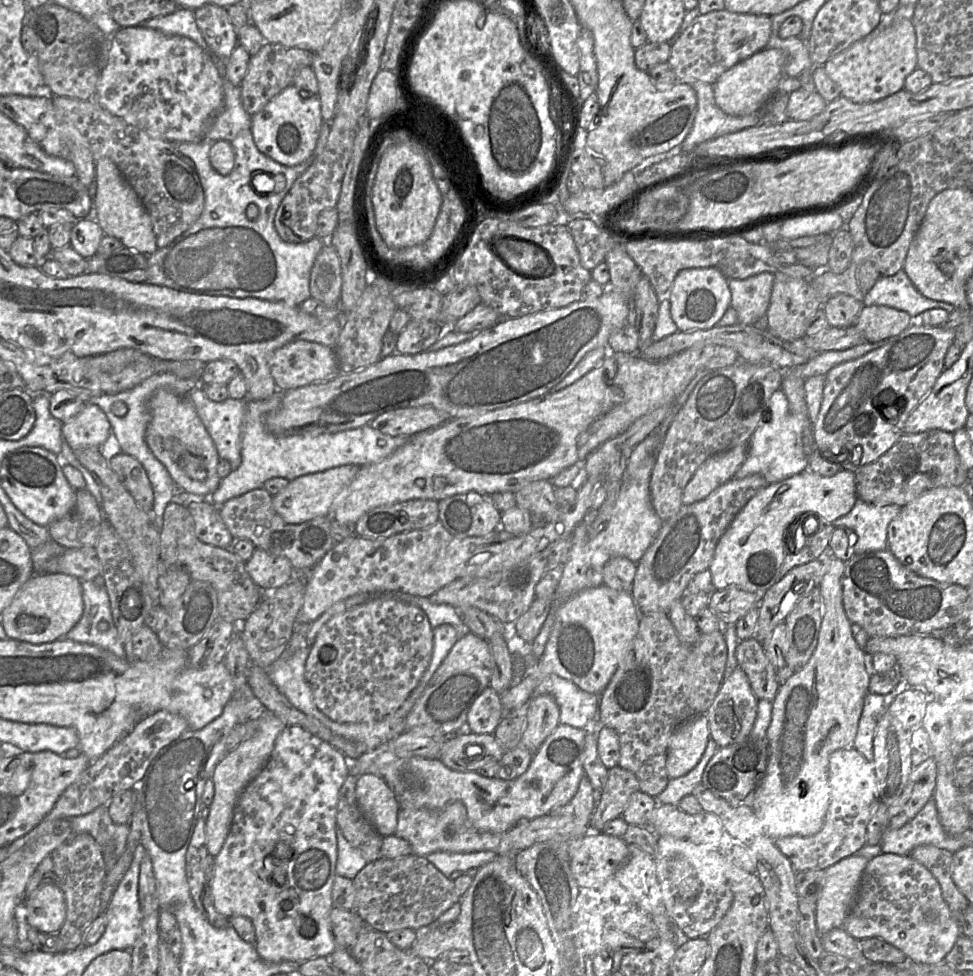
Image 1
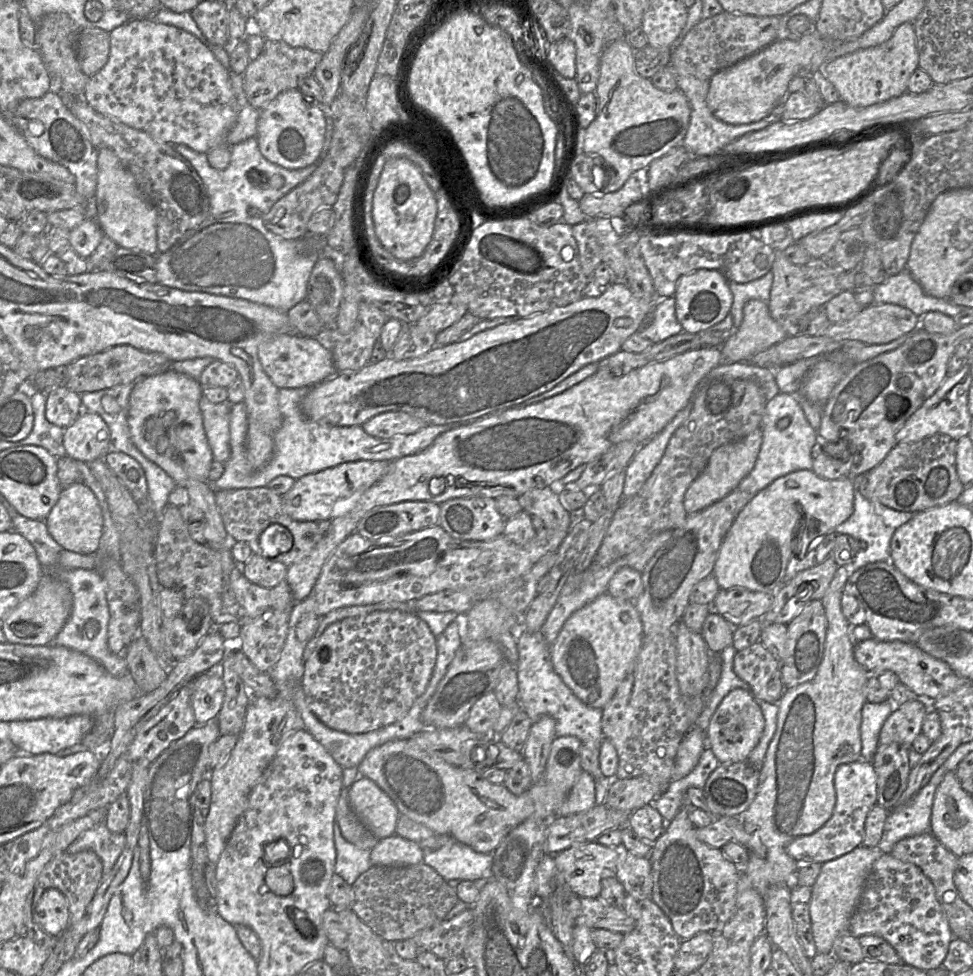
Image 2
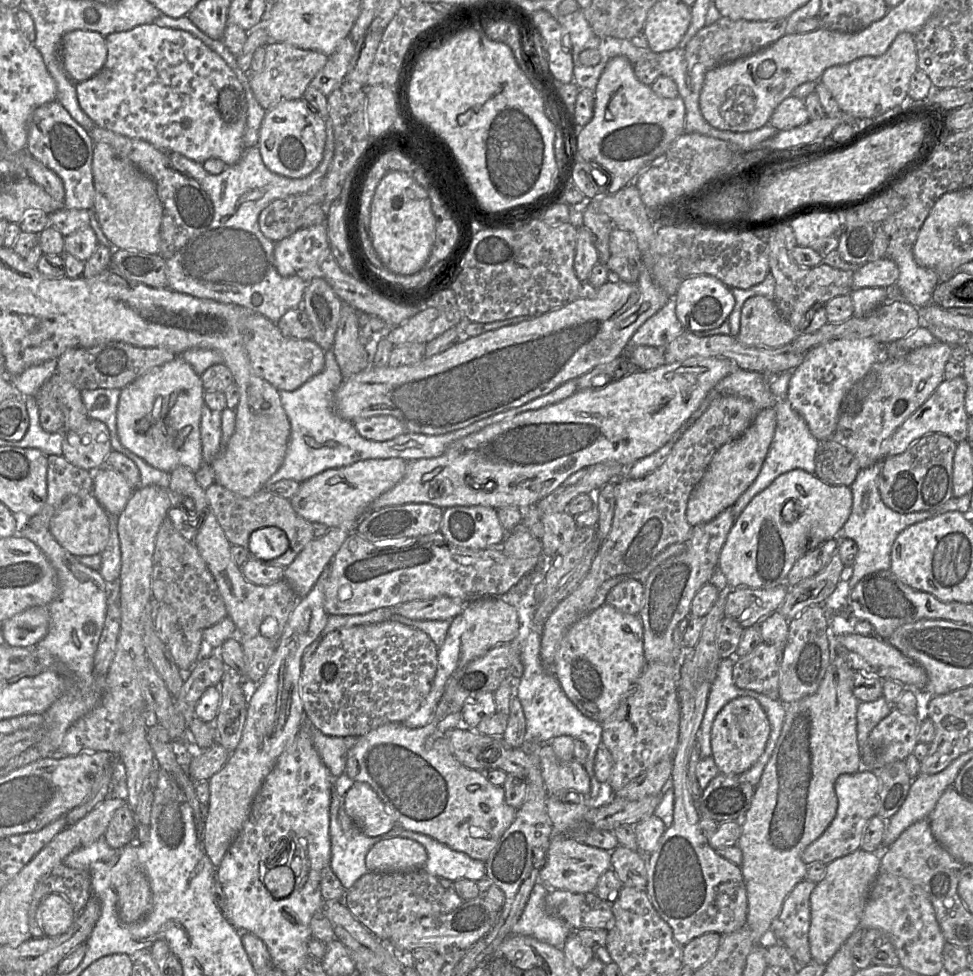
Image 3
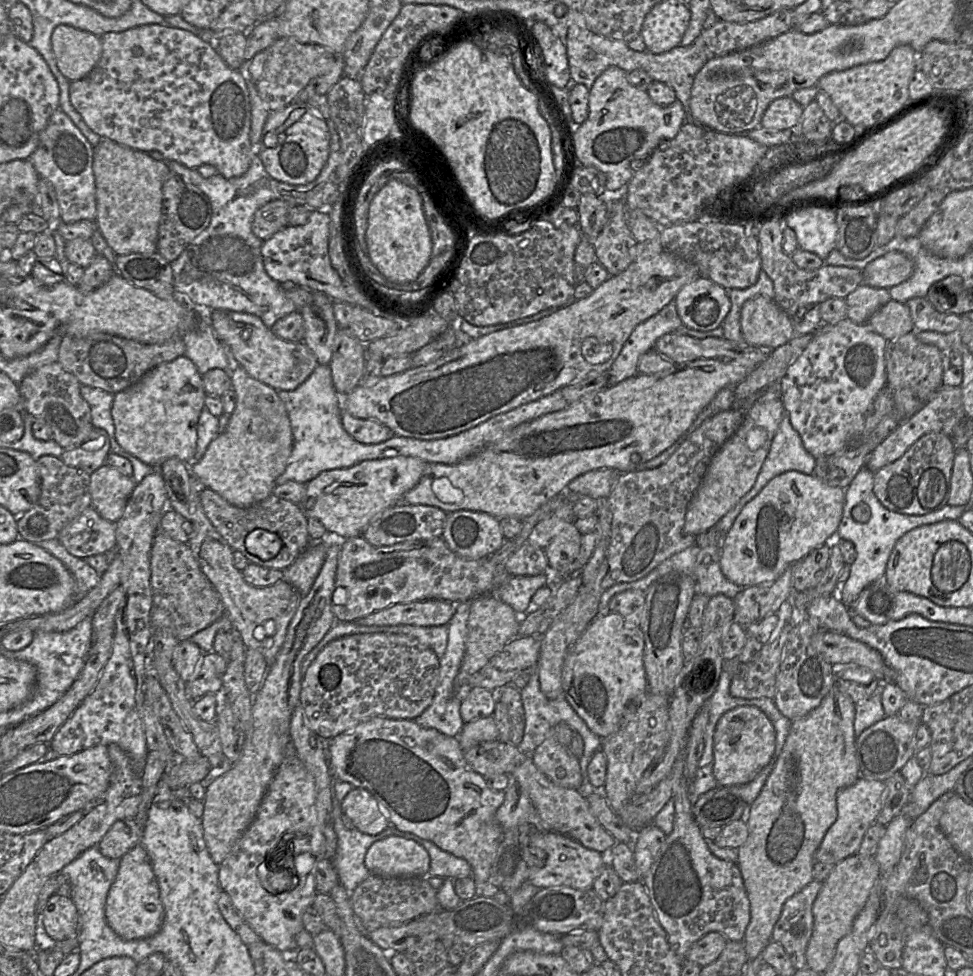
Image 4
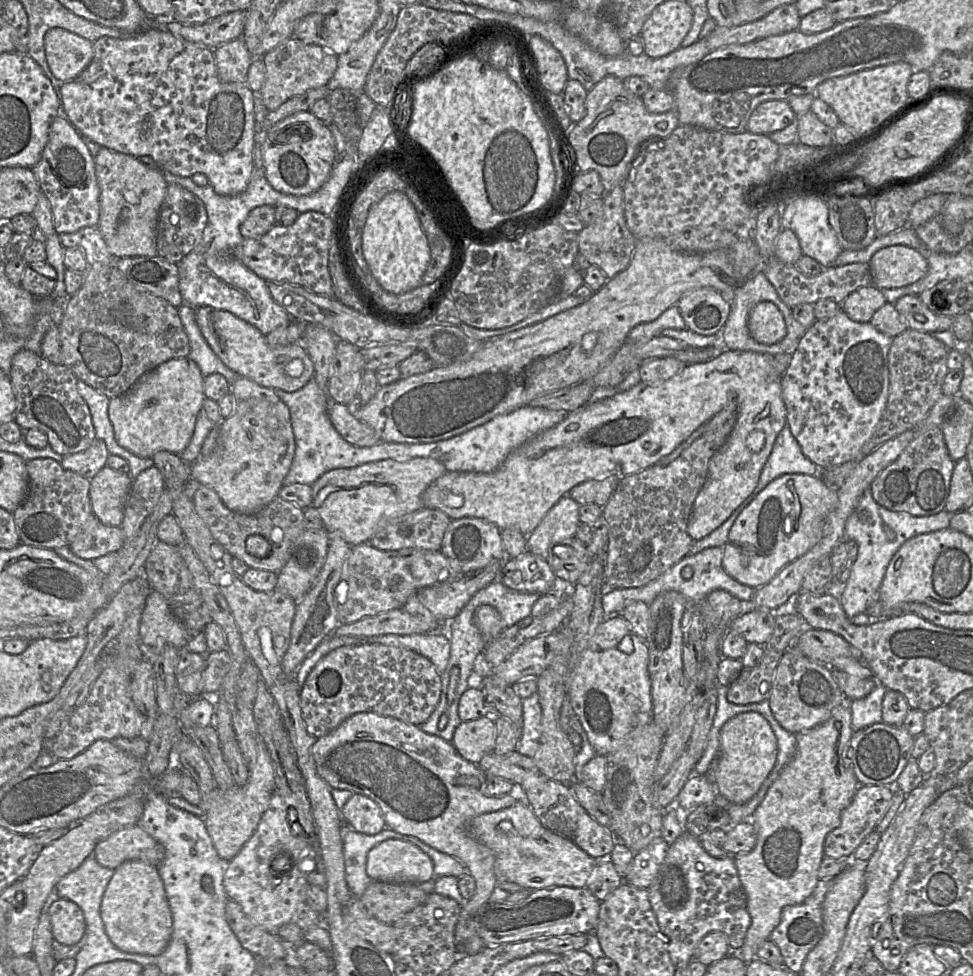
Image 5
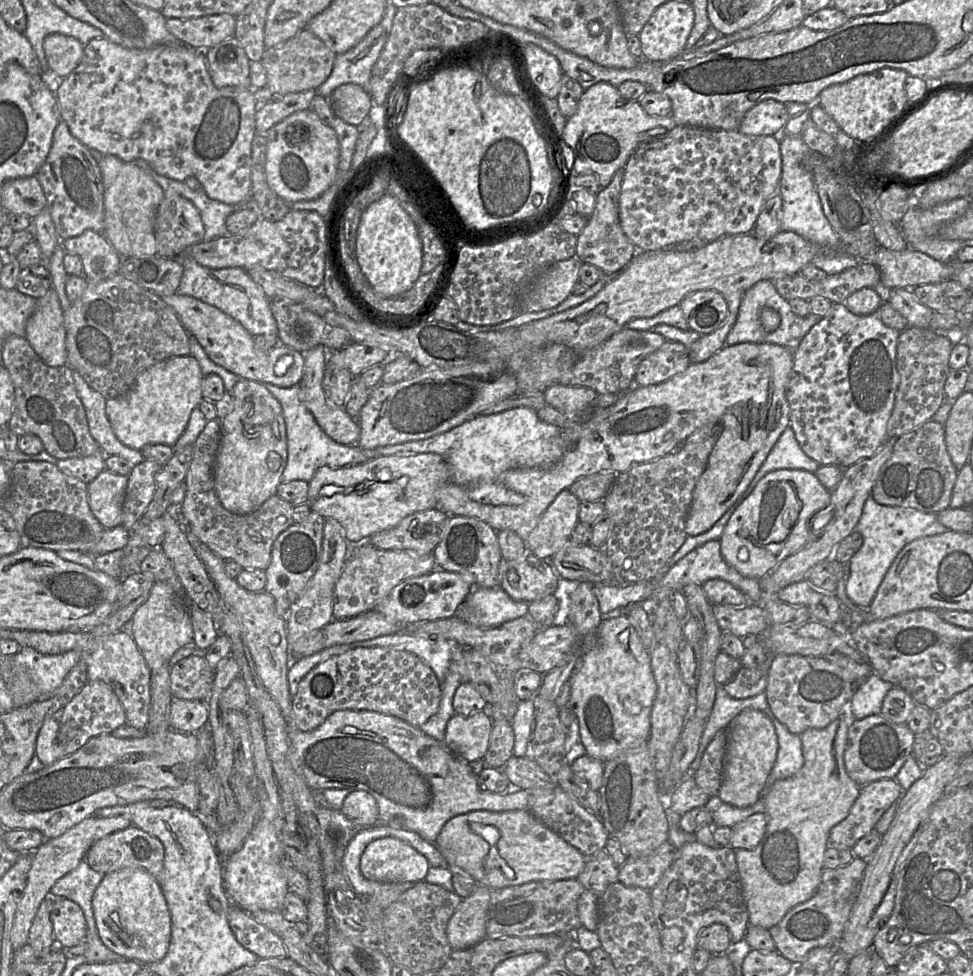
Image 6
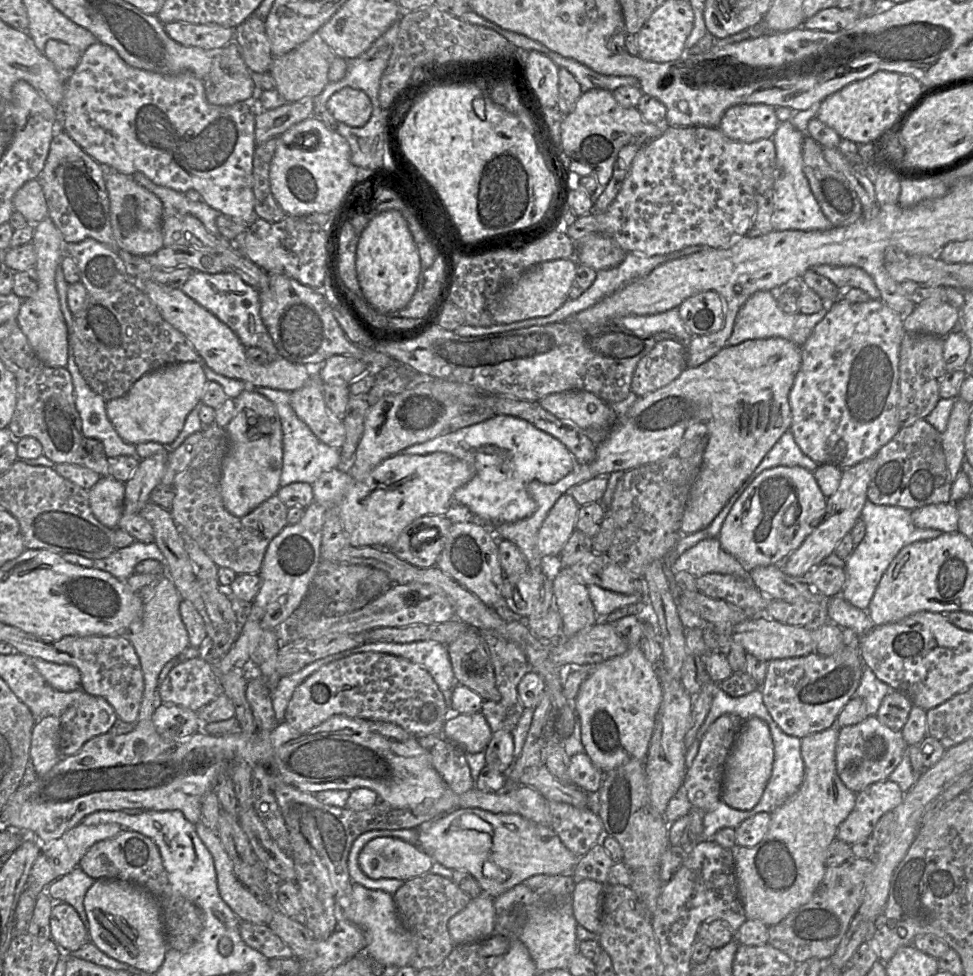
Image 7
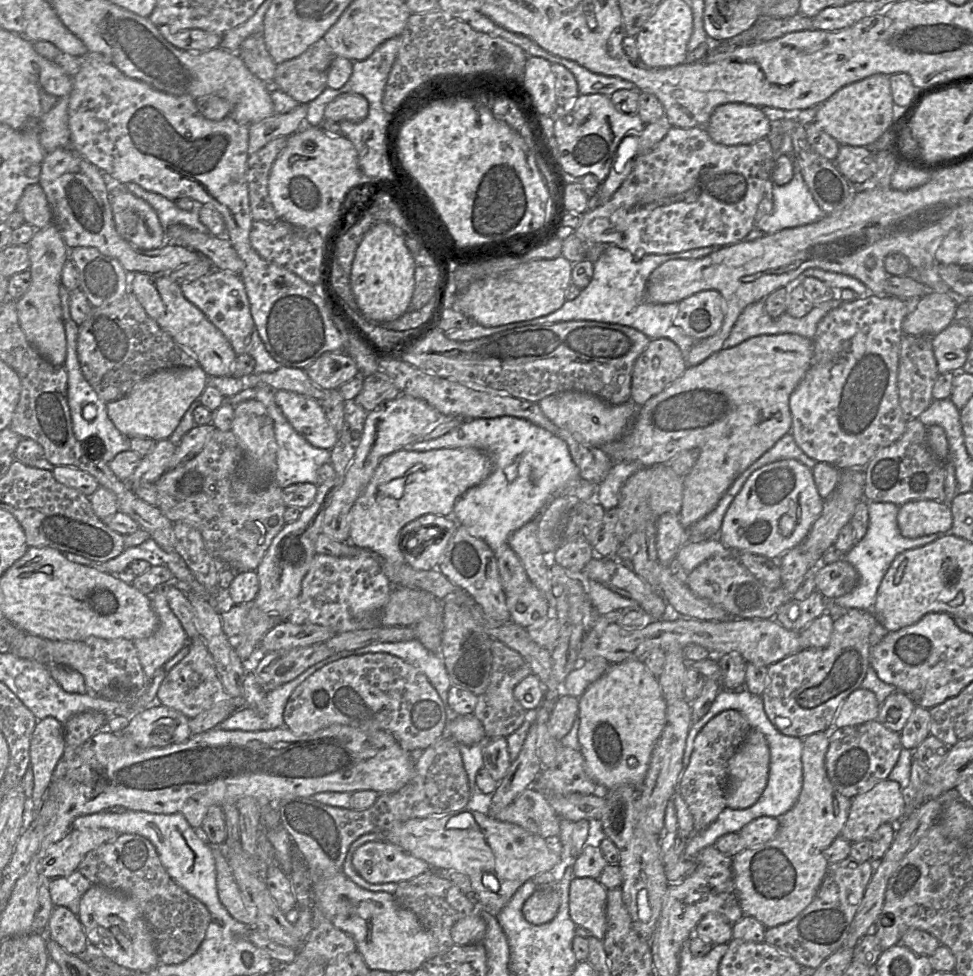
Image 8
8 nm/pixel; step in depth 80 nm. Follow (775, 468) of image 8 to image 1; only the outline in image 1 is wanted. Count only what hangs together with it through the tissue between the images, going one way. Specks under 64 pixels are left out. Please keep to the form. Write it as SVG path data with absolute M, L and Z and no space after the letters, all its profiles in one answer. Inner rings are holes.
M847 469L832 477L806 470L768 484L749 500L720 537L708 569L714 589L737 587L760 595L762 599L763 594L781 578L780 569L787 546L794 545L797 538L794 535L804 529L802 520L818 518L833 523L848 514L857 499L856 473Z

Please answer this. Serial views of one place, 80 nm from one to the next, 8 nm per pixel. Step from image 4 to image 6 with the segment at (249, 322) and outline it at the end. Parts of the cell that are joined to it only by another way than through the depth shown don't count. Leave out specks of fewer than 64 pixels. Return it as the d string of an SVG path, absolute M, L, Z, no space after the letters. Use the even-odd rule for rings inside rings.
M178 292L161 298L175 311L183 327L197 339L208 357L240 380L270 384L282 389L296 387L301 383L306 367L305 355L301 352L283 344L276 345L269 353L257 352L254 337L239 322L217 308ZM283 357L286 372L277 376L274 368Z

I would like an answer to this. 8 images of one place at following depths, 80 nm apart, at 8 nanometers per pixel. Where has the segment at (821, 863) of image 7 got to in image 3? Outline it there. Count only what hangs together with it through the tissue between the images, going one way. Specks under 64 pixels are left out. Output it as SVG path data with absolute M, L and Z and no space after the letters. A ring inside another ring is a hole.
M830 652L830 664L826 670L818 690L810 696L804 697L795 702L785 705L785 719L780 736L777 740L773 753L765 766L761 779L755 787L754 795L749 809L741 821L739 821L742 831L737 842L742 851L742 864L740 866L748 902L746 927L750 930L752 940L755 945L771 943L772 923L779 915L783 901L792 889L800 882L805 880L807 865L802 861L803 851L815 840L817 840L827 829L836 816L837 797L835 794L835 782L841 774L854 774L862 768L860 747L857 741L857 708L859 701L853 694L854 670L838 655L832 655Z

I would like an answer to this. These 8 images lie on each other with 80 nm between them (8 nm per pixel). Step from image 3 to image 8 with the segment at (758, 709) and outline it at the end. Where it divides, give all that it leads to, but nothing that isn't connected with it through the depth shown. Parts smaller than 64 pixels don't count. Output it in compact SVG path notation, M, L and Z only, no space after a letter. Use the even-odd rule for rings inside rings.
M751 729L728 762L727 807L745 809L761 797L769 777L770 750L764 734Z

